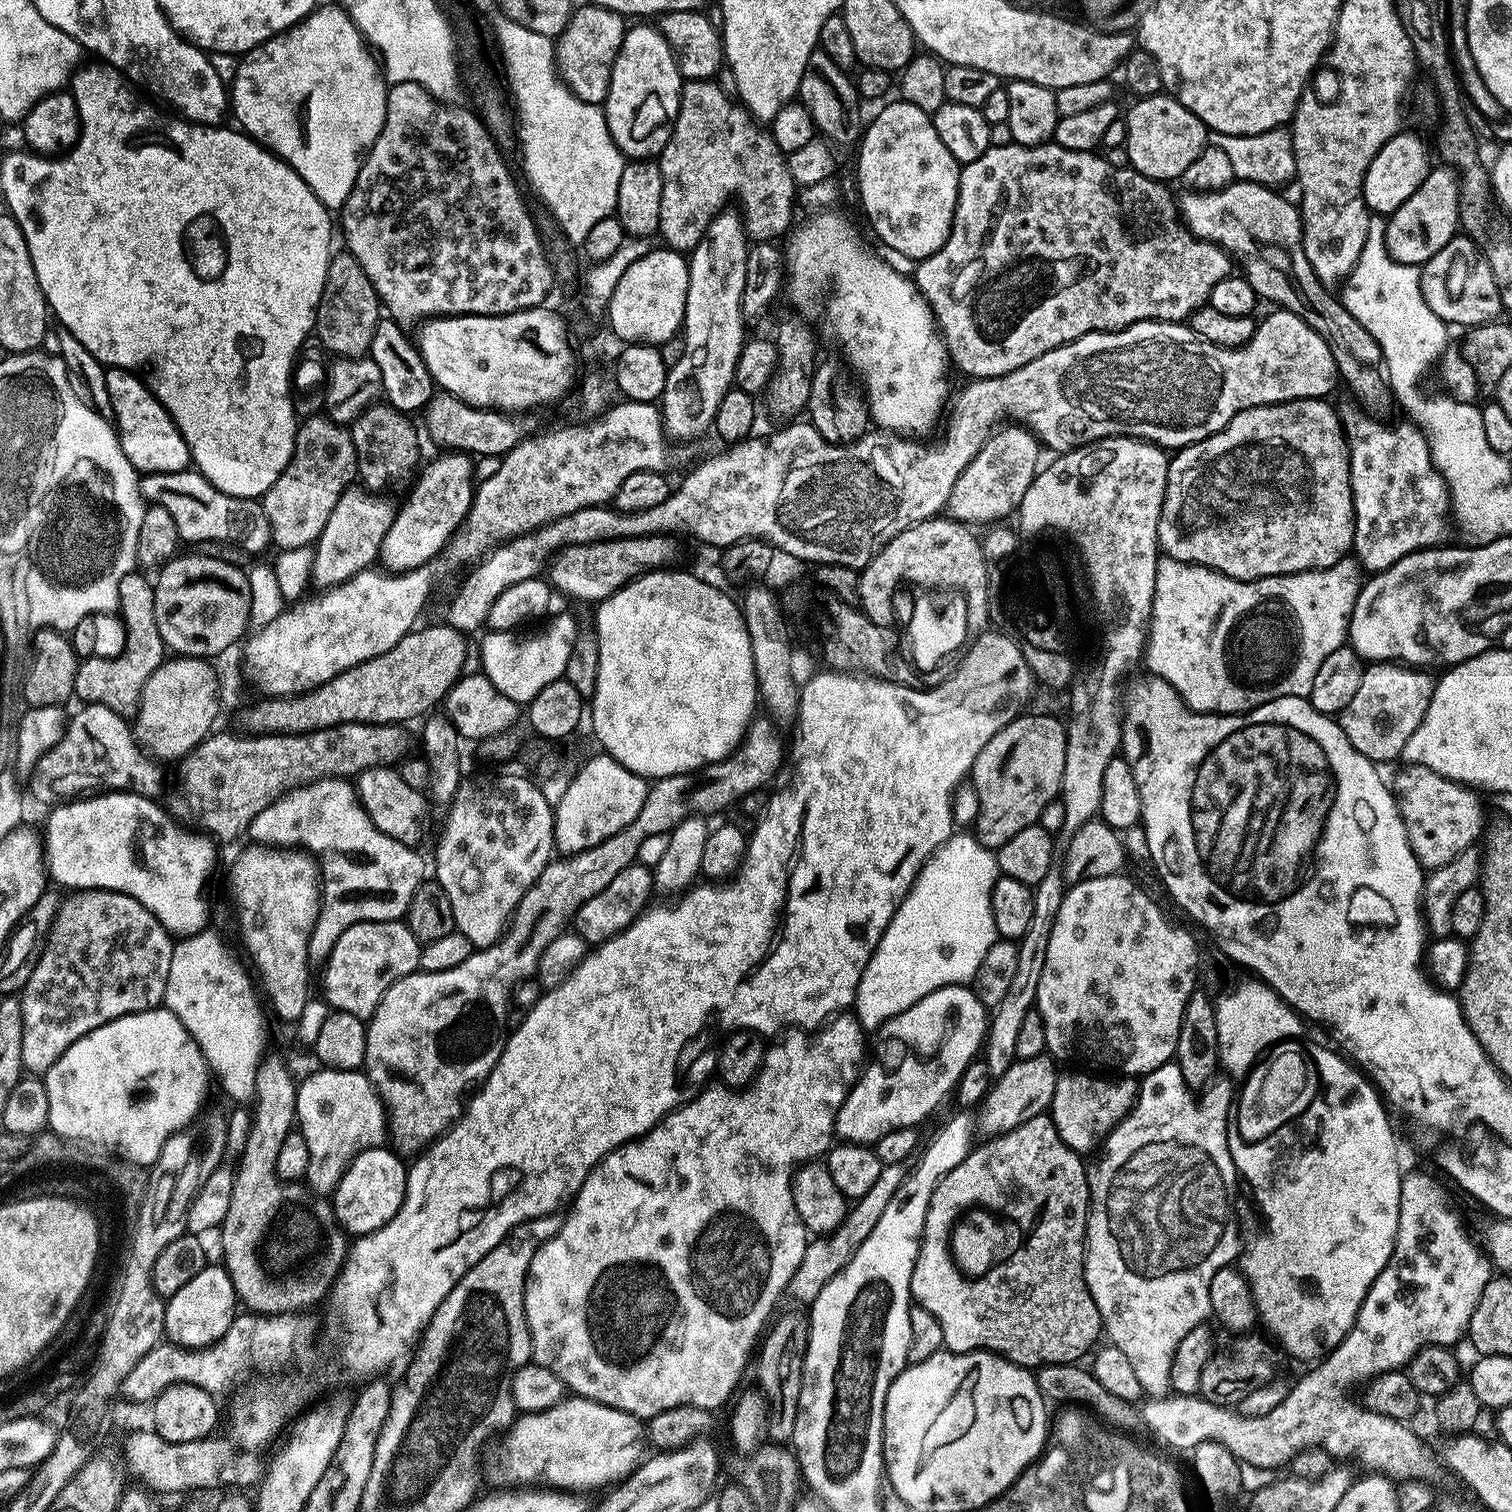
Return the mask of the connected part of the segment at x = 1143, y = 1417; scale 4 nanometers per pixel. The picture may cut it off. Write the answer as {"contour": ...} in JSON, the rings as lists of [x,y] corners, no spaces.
{"contour":[[[1460,1244],[1460,1248],[1464,1248],[1464,1256],[1468,1256],[1468,1268],[1464,1268],[1464,1280],[1456,1280],[1456,1276],[1460,1276],[1460,1268],[1448,1268],[1448,1272],[1436,1272],[1436,1276],[1448,1276],[1448,1280],[1408,1280],[1408,1276],[1412,1276],[1408,1268],[1396,1268],[1396,1264],[1392,1264],[1392,1268],[1384,1268],[1382,1274],[1378,1274],[1378,1278],[1370,1286],[1362,1302],[1360,1313],[1356,1316],[1356,1327],[1350,1329],[1344,1341],[1313,1367],[1316,1368],[1313,1372],[1306,1373],[1297,1384],[1293,1383],[1289,1387],[1286,1398],[1282,1398],[1282,1402],[1278,1402],[1278,1406],[1274,1406],[1270,1414],[1244,1416],[1235,1407],[1215,1404],[1210,1398],[1199,1394],[1194,1396],[1169,1394],[1145,1399],[1138,1408],[1139,1419],[1162,1443],[1169,1444],[1172,1448],[1190,1450],[1198,1446],[1198,1442],[1214,1440],[1226,1446],[1230,1454],[1234,1454],[1236,1459],[1247,1465],[1249,1469],[1287,1465],[1303,1448],[1321,1447],[1334,1458],[1350,1456],[1356,1452],[1361,1462],[1368,1467],[1365,1469],[1383,1474],[1396,1482],[1431,1481],[1432,1452],[1408,1429],[1409,1425],[1380,1416],[1359,1403],[1348,1404],[1344,1390],[1346,1386],[1358,1380],[1366,1382],[1384,1372],[1403,1369],[1416,1352],[1427,1345],[1452,1346],[1455,1340],[1465,1339],[1470,1318],[1482,1298],[1482,1290],[1486,1290],[1490,1279],[1488,1273],[1490,1260],[1484,1254],[1472,1256],[1472,1252],[1468,1252],[1468,1244]]]}

